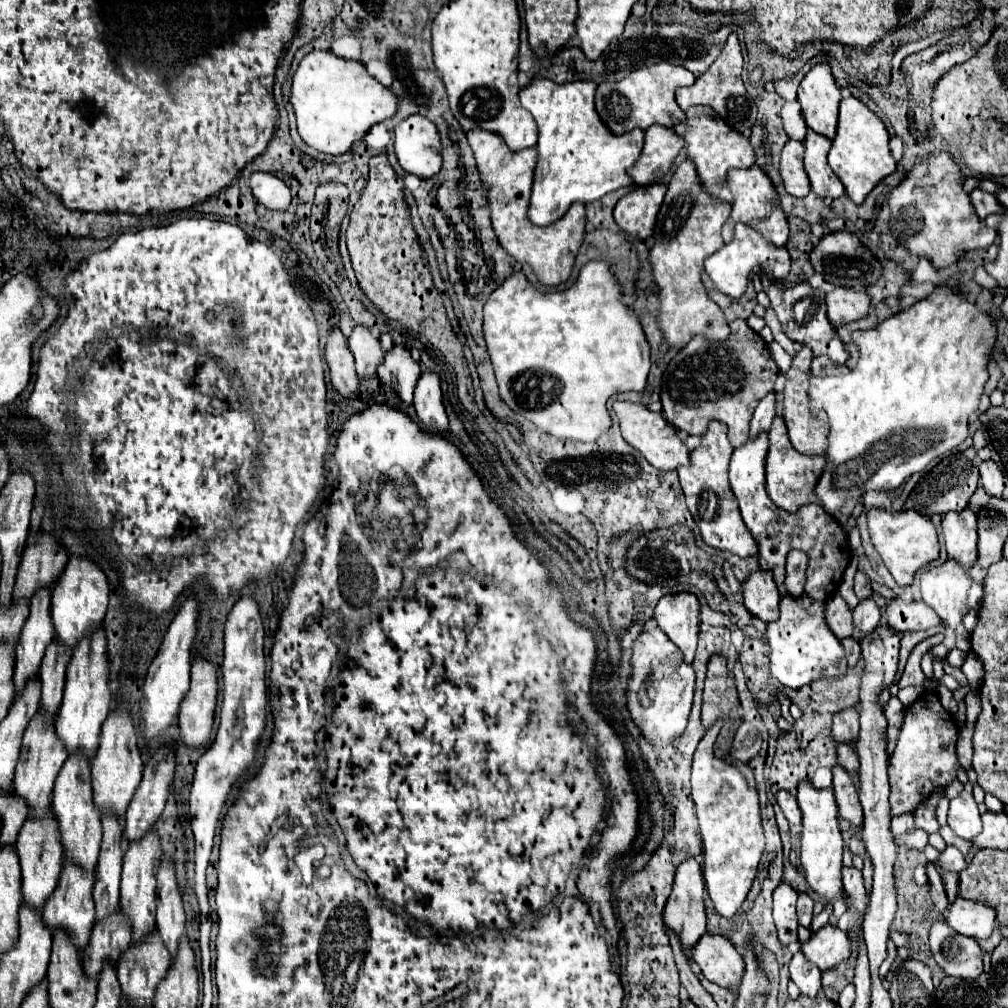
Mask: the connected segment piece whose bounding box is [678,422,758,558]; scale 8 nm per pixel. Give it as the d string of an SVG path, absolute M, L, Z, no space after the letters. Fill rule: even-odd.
M710 422L708 432L702 436L700 446L690 452L690 464L678 468L680 484L686 494L688 510L696 520L704 542L712 548L732 552L740 558L756 556L758 546L752 534L746 530L740 510L736 506L736 496L730 490L728 482L728 462L732 456L732 444L726 438L726 426L722 422Z

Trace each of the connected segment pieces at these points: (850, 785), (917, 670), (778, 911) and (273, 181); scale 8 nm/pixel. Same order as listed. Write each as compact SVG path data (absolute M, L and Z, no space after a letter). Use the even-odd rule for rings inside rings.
M840 766L834 768L834 796L838 802L840 818L852 824L854 828L862 828L864 816L860 814L860 800L858 800L856 784L852 782L852 776Z
M934 634L934 636L926 638L926 640L922 640L922 642L912 650L912 654L910 654L910 658L908 658L908 664L906 664L906 668L904 668L904 674L902 674L900 682L898 682L900 688L906 688L906 686L924 686L924 672L922 672L922 668L920 668L920 660L922 660L922 656L924 656L934 644L940 644L942 640L944 640L944 634Z
M784 882L778 884L778 888L774 890L774 924L778 930L778 938L784 946L798 940L798 934L796 934L796 928L798 928L796 898L798 898L798 892Z
M254 172L250 188L256 200L270 210L286 210L290 204L290 188L270 172Z

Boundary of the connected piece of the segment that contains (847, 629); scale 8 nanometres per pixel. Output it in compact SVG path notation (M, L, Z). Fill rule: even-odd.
M834 594L826 602L826 622L830 630L842 640L852 636L854 632L854 622L852 622L852 610L848 608L846 600L840 594Z

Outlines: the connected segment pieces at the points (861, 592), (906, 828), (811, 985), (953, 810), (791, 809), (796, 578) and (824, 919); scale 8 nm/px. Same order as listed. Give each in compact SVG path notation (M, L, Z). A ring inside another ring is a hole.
M856 572L856 580L854 580L854 592L856 596L862 600L862 598L872 598L872 586L870 586L870 580L866 574L862 572Z
M912 812L894 816L891 820L891 832L894 837L909 833L914 827L914 814Z
M796 952L792 956L792 962L790 962L790 980L800 988L802 994L814 998L818 994L818 990L822 988L820 978L822 978L820 968L812 966L812 962L808 962L802 952Z
M960 792L954 800L950 800L950 810L948 810L948 826L952 832L962 838L972 842L976 834L982 830L980 822L980 812L974 802L974 796L970 792Z
M780 790L776 794L776 802L780 804L784 816L788 818L790 826L800 826L800 820L802 820L802 814L800 814L800 808L798 808L798 802L796 802L796 796L786 792L786 790Z
M790 550L788 562L786 562L786 580L784 586L788 594L800 596L804 592L806 584L806 568L808 568L808 558L800 550Z
M826 904L823 911L818 914L814 915L812 919L812 923L810 929L812 932L817 932L822 926L825 926L829 922L829 917L832 914L832 905Z

